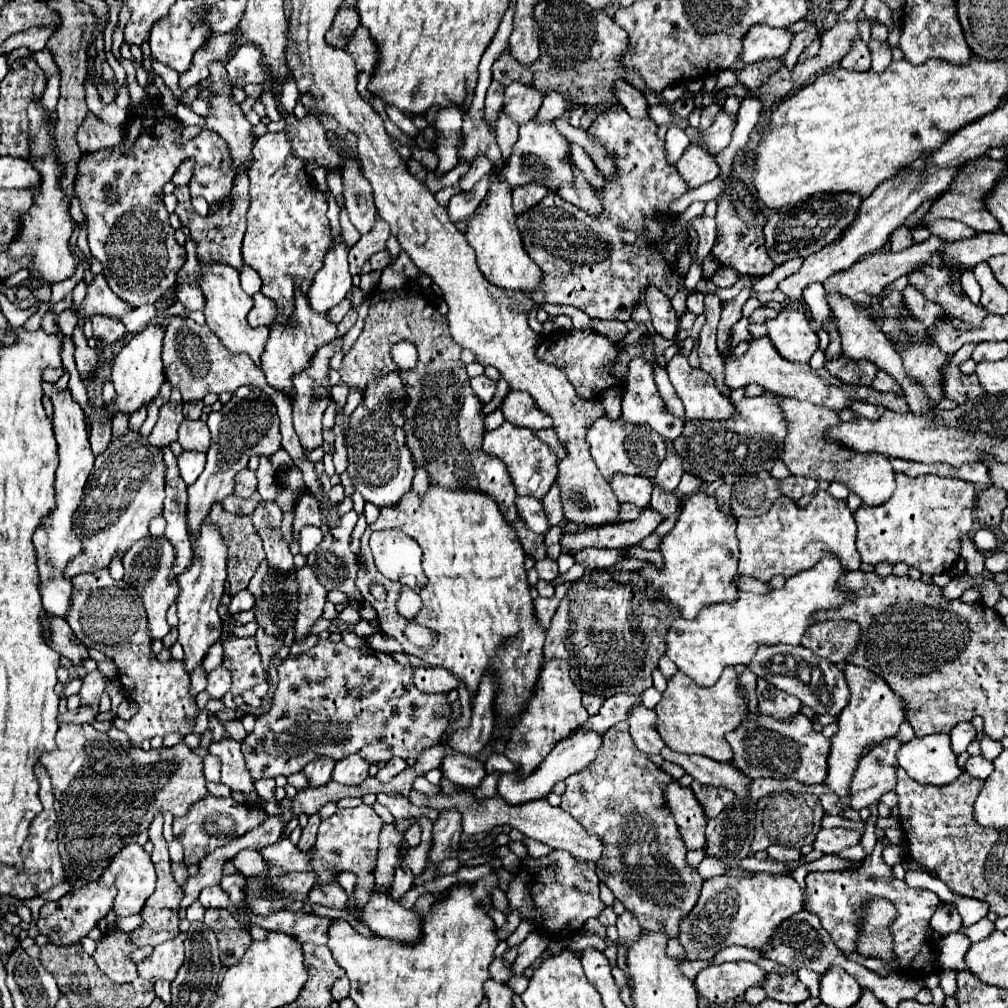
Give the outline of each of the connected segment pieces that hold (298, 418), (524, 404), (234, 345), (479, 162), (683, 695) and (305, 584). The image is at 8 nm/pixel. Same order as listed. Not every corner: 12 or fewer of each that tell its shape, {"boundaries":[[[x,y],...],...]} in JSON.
{"boundaries":[[[342,340],[322,346],[294,378],[294,428],[306,452],[322,446],[330,402],[328,360]],[[510,390],[500,410],[514,426],[552,428],[528,394]],[[200,262],[208,328],[258,366],[268,328],[246,320],[254,300],[240,270]],[[478,154],[460,178],[460,190],[470,192],[472,186],[494,170],[484,154]],[[734,668],[696,686],[678,672],[654,708],[664,744],[732,762],[748,716]],[[310,566],[298,570],[296,642],[322,616],[326,590]]]}

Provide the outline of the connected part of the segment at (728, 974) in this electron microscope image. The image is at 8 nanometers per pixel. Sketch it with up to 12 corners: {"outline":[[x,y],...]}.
{"outline":[[724,962],[696,978],[700,996],[732,1002],[766,972],[754,962]]}

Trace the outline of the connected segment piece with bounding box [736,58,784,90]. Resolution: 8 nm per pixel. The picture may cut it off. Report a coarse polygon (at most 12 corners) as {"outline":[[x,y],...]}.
{"outline":[[776,58],[746,64],[738,84],[756,90],[784,62]]}

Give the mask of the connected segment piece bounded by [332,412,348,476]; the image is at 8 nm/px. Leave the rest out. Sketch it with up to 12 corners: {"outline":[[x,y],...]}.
{"outline":[[342,412],[334,424],[332,455],[339,476],[347,469],[347,451],[342,434]]}

